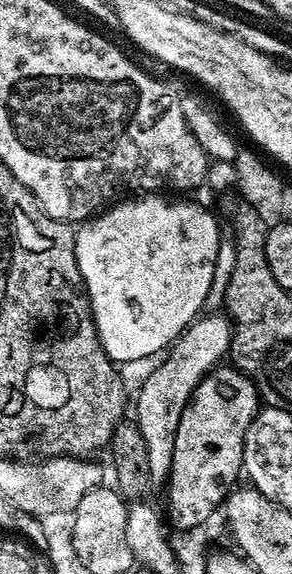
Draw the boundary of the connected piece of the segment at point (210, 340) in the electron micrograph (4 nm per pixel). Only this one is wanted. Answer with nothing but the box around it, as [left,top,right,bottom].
[134,311,232,482]

